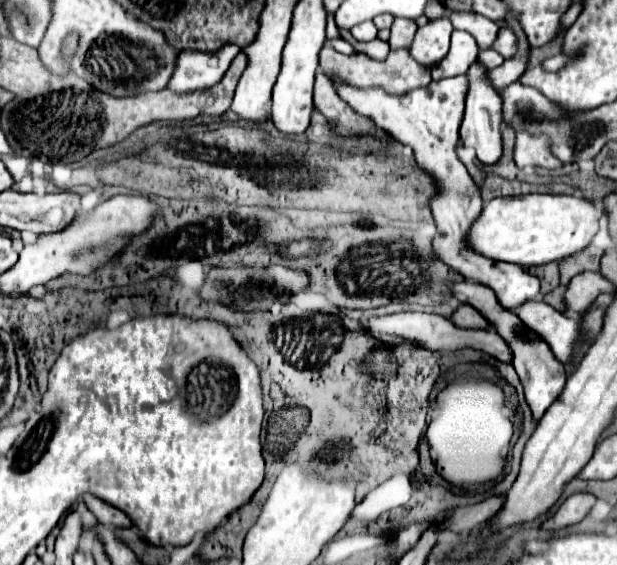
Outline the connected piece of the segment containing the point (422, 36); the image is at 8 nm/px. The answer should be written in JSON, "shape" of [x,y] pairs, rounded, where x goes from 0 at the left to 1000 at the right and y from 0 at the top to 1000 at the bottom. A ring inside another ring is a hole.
{"shape":[[[728,32],[695,35],[689,46],[676,53],[673,71],[663,81],[663,96],[682,117],[692,117],[692,120],[699,120],[702,113],[712,113],[728,92],[731,57],[734,57],[734,46]]]}

